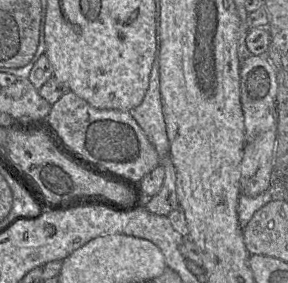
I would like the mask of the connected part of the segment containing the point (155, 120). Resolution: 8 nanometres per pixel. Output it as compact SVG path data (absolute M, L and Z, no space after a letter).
M154 58L149 88L142 103L129 111L155 147L160 160L169 156L169 141L160 93L160 60Z

